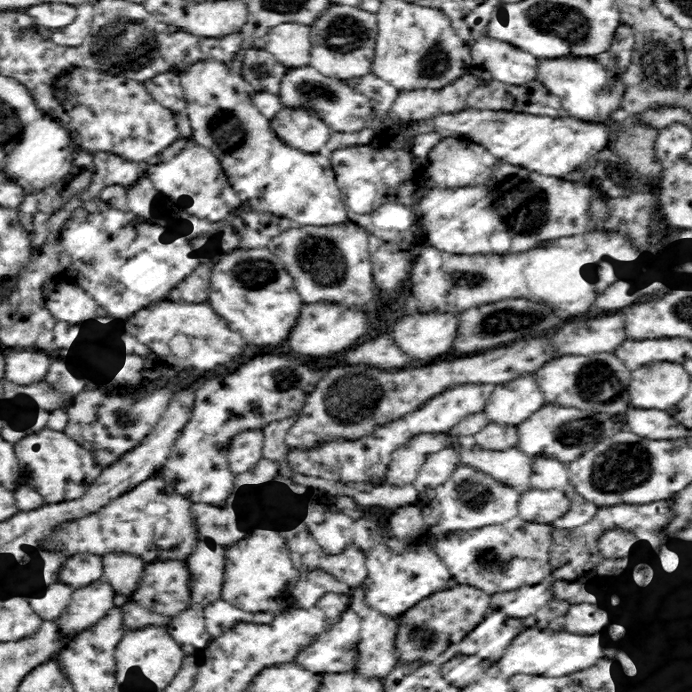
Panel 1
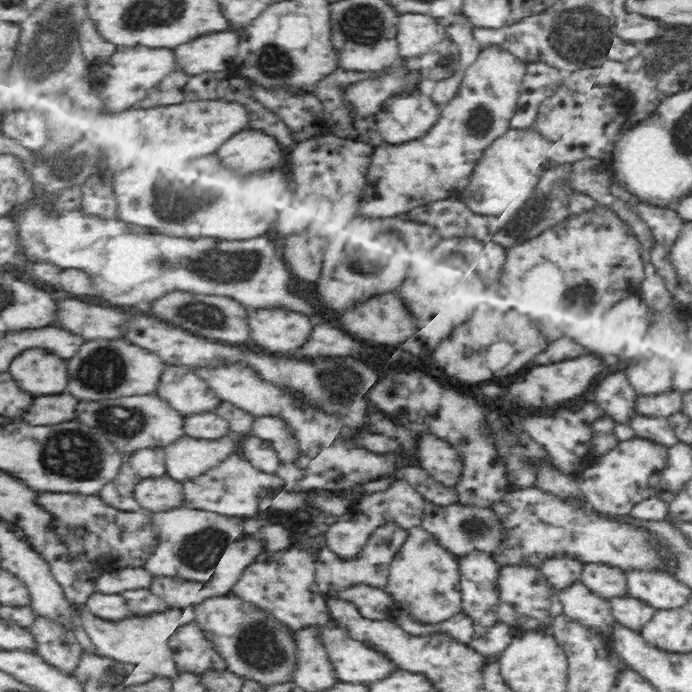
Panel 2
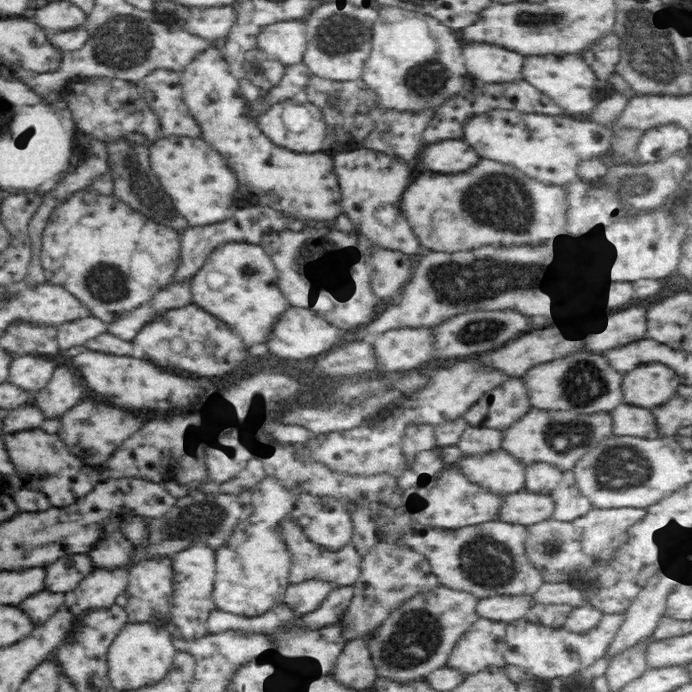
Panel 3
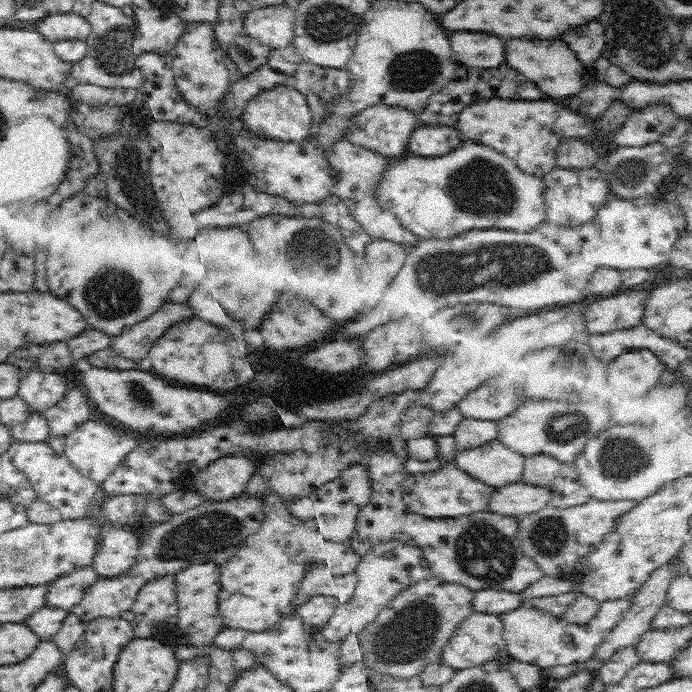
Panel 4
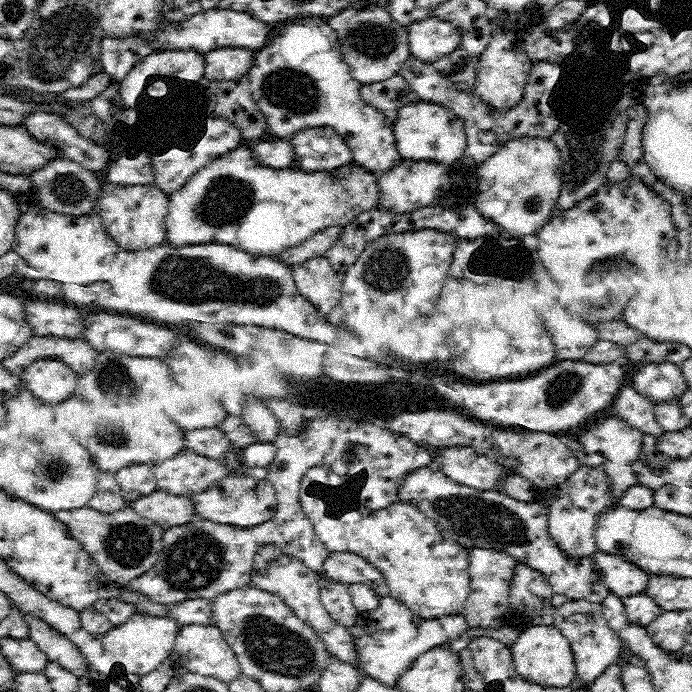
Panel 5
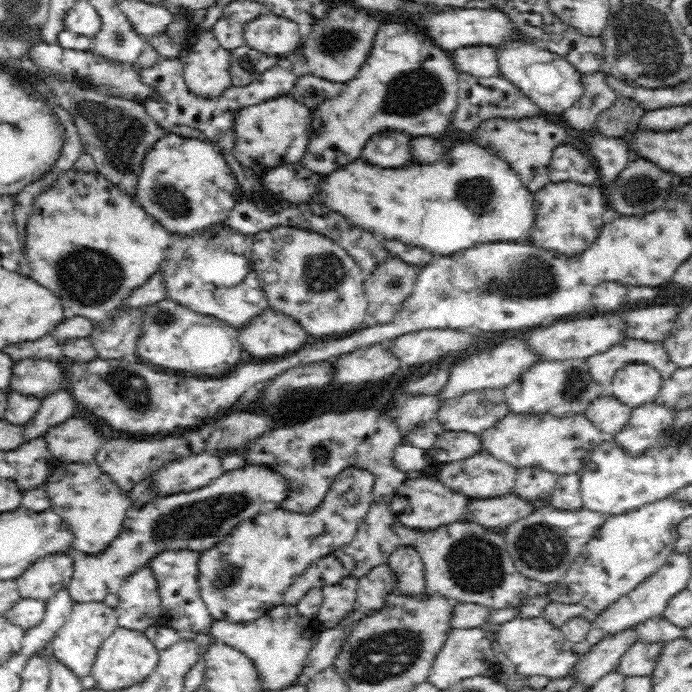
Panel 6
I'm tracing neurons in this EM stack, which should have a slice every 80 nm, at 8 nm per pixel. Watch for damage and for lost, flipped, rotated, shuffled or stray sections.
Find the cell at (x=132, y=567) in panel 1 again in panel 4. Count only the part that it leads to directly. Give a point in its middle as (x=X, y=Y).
(x=119, y=553)

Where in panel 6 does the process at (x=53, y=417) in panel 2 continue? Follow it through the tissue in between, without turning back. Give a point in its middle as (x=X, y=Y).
(x=611, y=416)

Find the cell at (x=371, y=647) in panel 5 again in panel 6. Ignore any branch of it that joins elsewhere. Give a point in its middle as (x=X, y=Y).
(x=280, y=643)

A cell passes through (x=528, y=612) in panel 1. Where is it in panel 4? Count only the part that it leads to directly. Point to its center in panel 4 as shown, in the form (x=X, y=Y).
(x=500, y=602)

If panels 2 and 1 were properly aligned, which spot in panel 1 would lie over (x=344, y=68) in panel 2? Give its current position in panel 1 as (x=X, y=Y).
(x=360, y=77)

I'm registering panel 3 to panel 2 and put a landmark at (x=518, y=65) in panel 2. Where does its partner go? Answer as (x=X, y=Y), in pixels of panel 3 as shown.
(x=186, y=74)

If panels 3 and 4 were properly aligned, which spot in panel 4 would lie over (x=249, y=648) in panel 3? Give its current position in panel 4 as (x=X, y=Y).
(x=259, y=662)

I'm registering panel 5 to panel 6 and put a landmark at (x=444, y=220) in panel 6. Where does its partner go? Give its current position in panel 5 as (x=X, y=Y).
(x=265, y=222)

